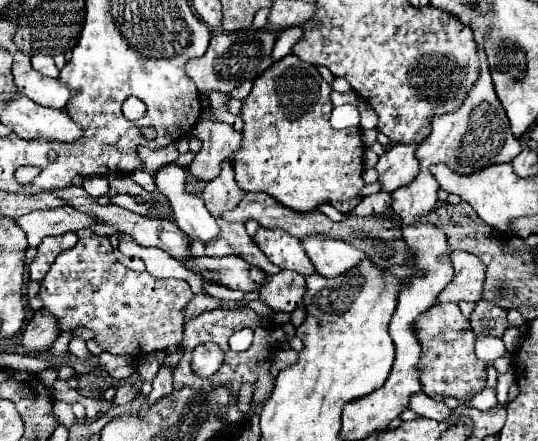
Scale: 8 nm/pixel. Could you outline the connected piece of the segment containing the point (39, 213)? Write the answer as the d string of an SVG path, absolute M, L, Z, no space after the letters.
M61 206L57 210L35 210L21 218L17 224L25 230L29 238L29 246L37 248L45 236L59 236L65 232L77 232L81 228L89 228L93 224L101 224L101 220L83 214L71 206Z

